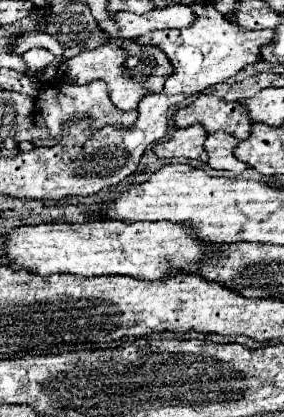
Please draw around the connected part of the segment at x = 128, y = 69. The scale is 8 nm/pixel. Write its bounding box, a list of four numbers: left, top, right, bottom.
[57,39,173,111]

